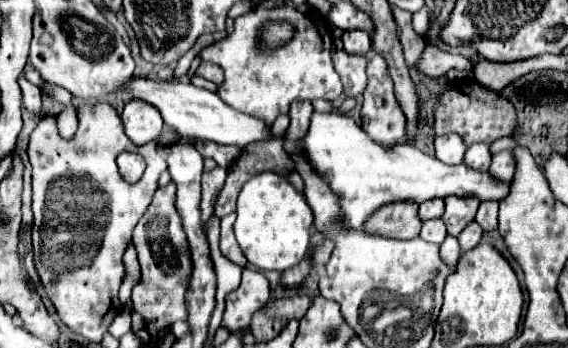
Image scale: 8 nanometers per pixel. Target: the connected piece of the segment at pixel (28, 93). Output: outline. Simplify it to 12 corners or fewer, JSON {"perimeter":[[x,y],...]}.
{"perimeter":[[19,79],[23,107],[29,113],[41,113],[41,89]]}

